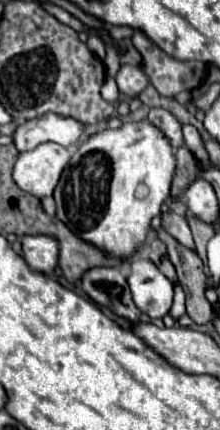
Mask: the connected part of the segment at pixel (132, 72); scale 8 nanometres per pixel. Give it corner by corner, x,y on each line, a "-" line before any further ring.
124,64
120,68
118,76
116,76
116,84
118,84
122,94
134,98
148,86
148,78
146,78
146,74
144,74
144,70
140,66

